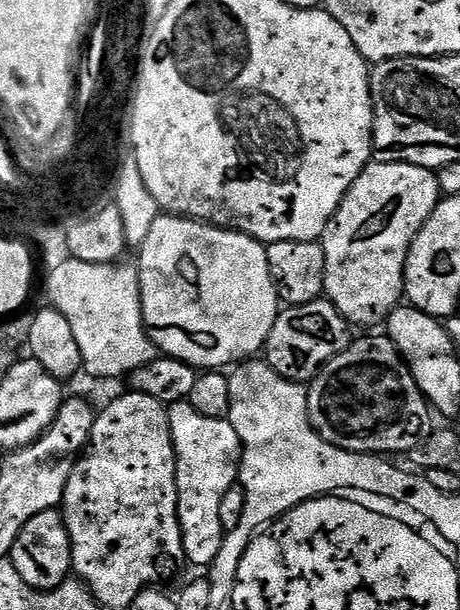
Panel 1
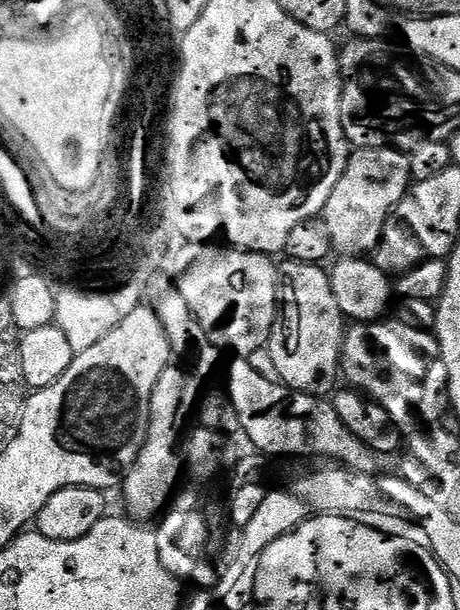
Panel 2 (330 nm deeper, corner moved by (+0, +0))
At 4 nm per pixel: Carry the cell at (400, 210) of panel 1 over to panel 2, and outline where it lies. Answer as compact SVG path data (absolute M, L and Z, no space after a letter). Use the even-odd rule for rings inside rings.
M361 148L353 151L322 213L322 219L330 230L333 253L344 258L360 258L371 253L380 243L388 215L395 210L400 199L408 195L412 183L410 159L399 148Z

